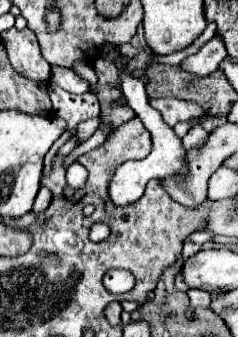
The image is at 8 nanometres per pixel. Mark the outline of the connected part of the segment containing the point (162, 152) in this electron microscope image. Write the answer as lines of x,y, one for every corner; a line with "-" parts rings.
122,77
122,93
124,93
128,105
134,109
136,117
142,119
144,127
150,131
154,147
152,147
152,153
146,159
142,159
142,161
126,161
126,163
120,165
120,169
116,169
116,173
114,173
114,177
112,177
110,185
108,185
108,193
110,193
110,199
112,199
114,205
128,205
128,203
138,201
140,195
144,193
146,183
150,179
158,179
158,177
168,177
168,175
174,175
174,173
182,173
184,171
184,155
186,155
186,149
182,147
182,141
162,121
160,113
148,105
148,97
146,97
142,81
136,81
132,77

